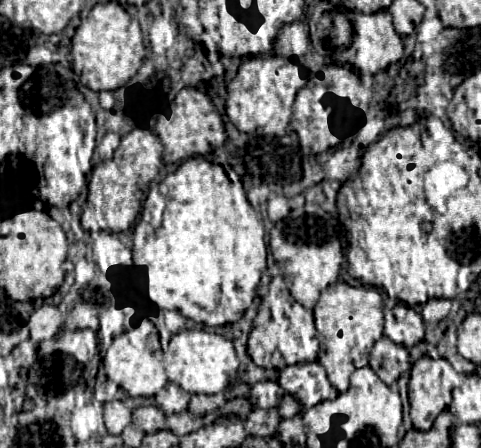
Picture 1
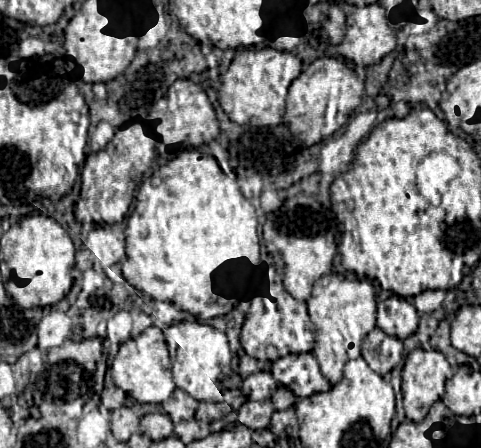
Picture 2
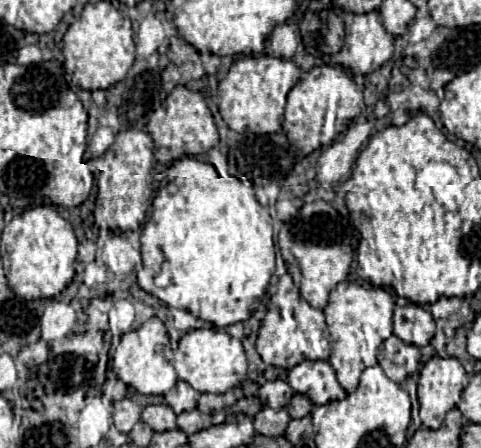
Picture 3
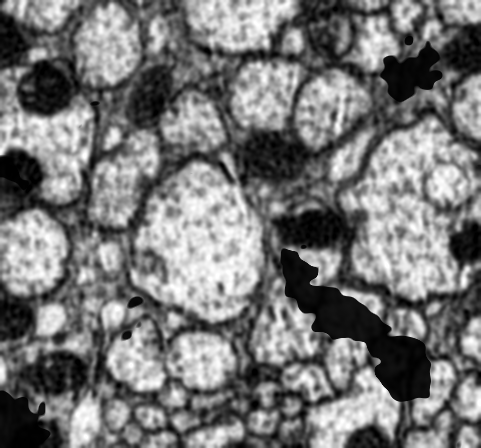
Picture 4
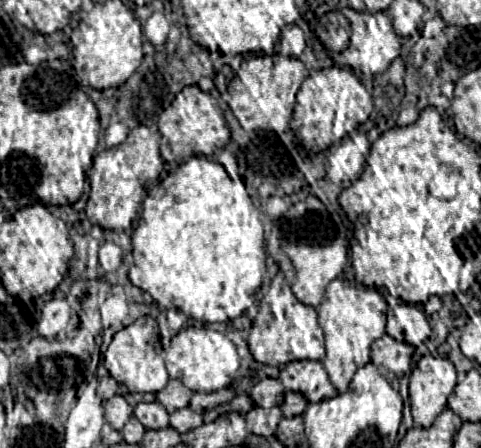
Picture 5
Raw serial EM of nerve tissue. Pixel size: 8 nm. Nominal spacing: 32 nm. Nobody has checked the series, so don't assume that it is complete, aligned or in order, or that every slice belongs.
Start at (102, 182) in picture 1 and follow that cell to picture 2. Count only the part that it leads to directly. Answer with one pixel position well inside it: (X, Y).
(110, 176)

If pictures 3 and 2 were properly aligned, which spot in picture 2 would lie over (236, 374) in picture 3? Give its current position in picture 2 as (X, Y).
(220, 366)

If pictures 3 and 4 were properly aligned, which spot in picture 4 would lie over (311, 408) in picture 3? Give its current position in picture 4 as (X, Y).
(302, 408)

